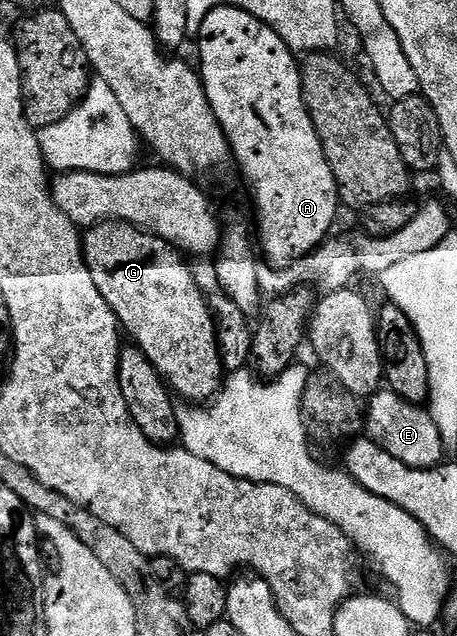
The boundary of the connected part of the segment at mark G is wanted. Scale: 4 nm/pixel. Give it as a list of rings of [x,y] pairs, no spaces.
[[[100,222],[83,235],[84,262],[102,292],[102,300],[110,304],[116,319],[120,321],[123,333],[154,364],[161,378],[177,395],[184,397],[188,404],[208,404],[220,393],[226,371],[220,358],[220,345],[216,339],[216,321],[208,307],[206,294],[200,291],[192,270],[187,266],[185,255],[166,240],[139,230],[128,222]]]

